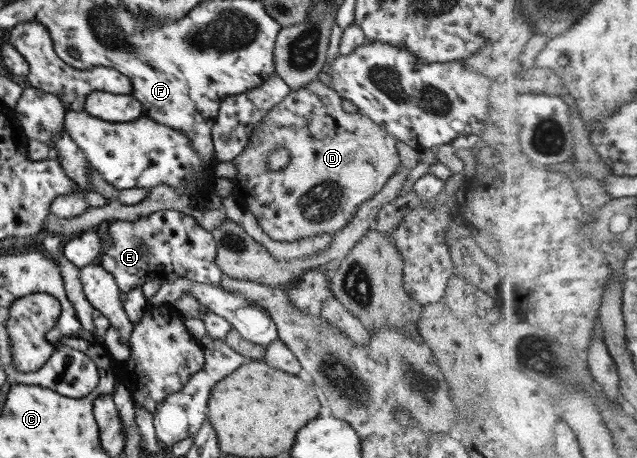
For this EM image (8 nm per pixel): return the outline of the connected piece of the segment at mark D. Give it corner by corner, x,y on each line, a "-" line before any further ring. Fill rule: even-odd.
316,80
288,92
266,111
249,135
248,144
232,160
237,171
232,181
245,193
250,213
270,239
291,242
324,231
334,237
334,233
352,220
358,206
378,193
390,175
400,167
396,141
394,136
359,111
344,112
339,95
-
276,146
288,149
288,165
272,171
266,167
266,158

